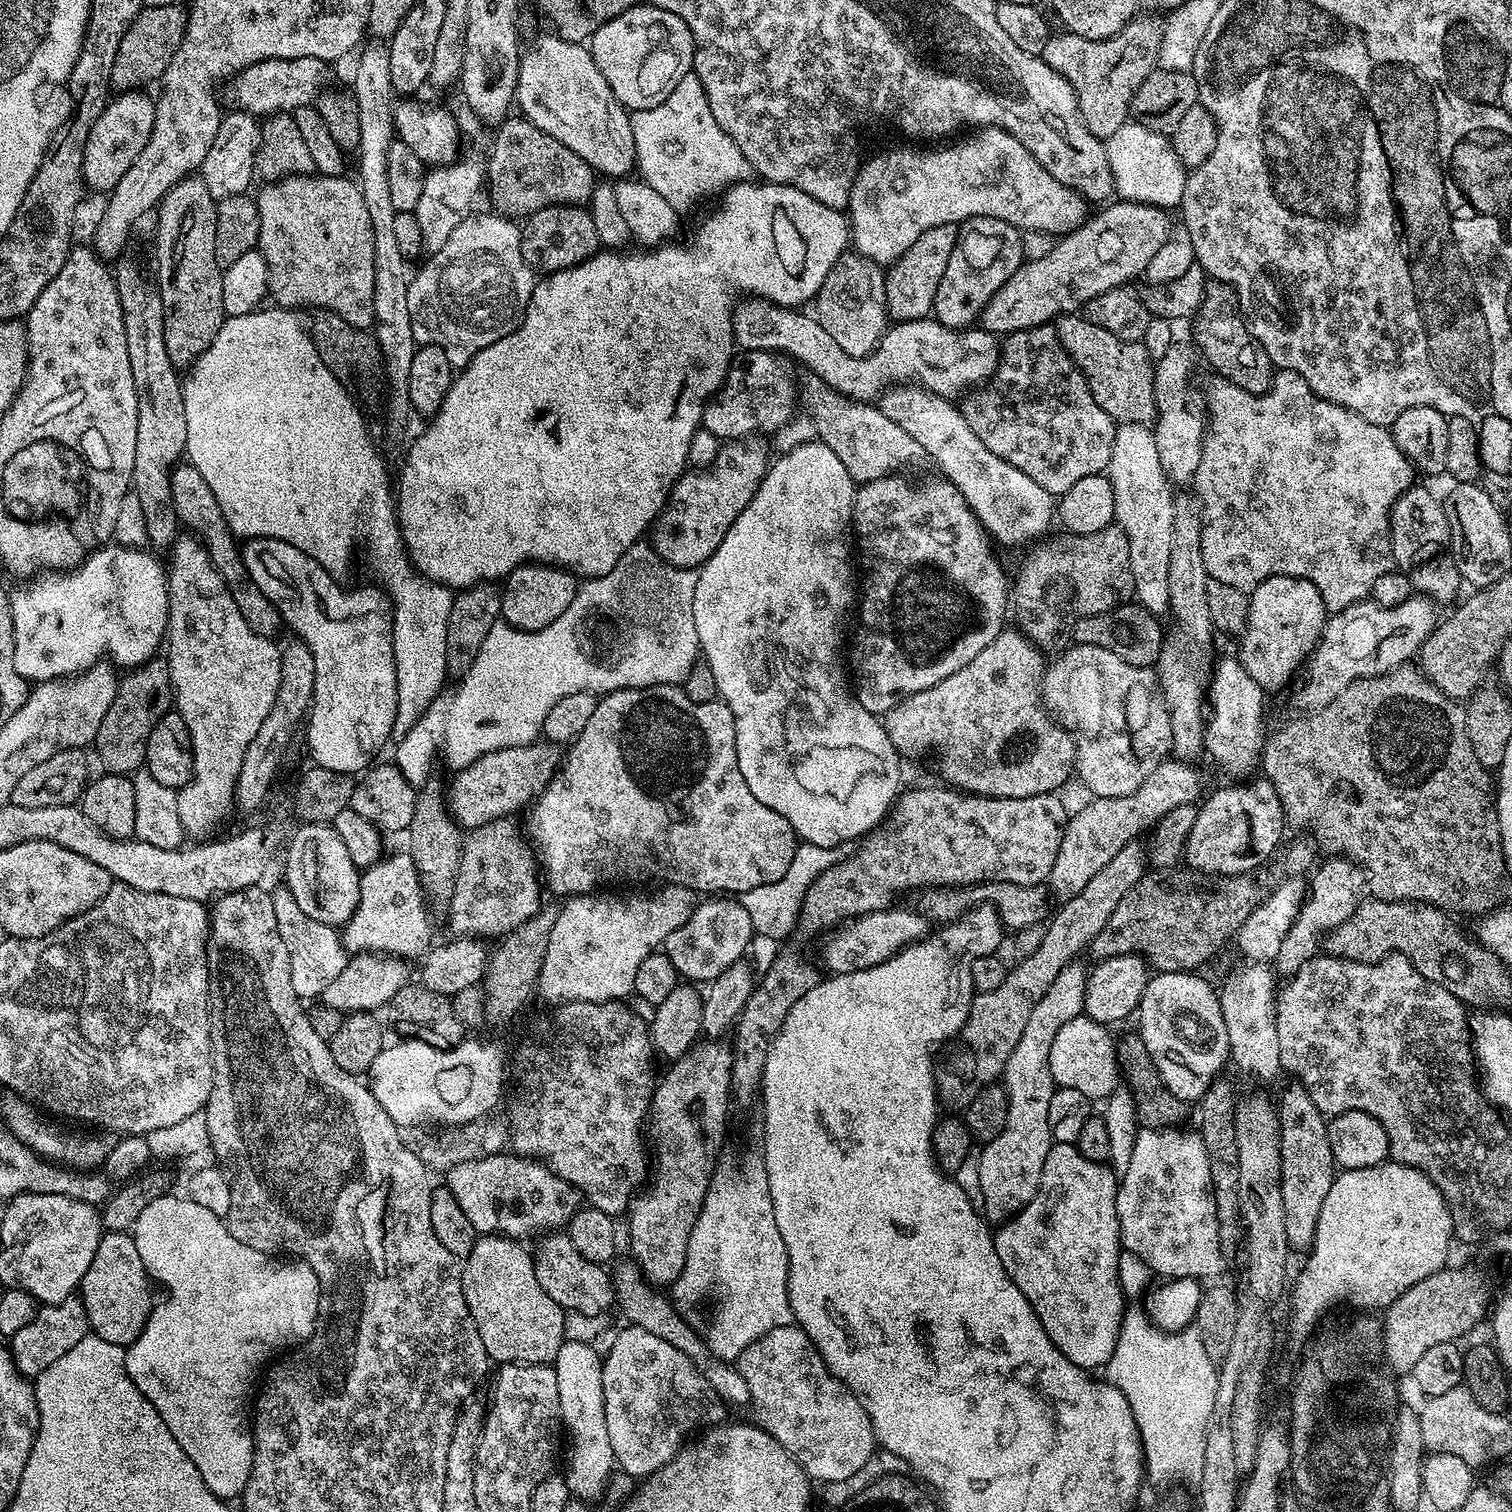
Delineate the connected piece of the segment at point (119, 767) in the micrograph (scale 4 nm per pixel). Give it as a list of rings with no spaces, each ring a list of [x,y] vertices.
[[[153,658],[121,675],[114,702],[110,702],[110,710],[106,710],[106,718],[102,718],[102,726],[98,726],[94,741],[96,756],[104,767],[101,769],[108,774],[135,773],[143,765],[150,730],[154,730],[158,718],[165,716],[173,704],[174,685],[163,659]]]

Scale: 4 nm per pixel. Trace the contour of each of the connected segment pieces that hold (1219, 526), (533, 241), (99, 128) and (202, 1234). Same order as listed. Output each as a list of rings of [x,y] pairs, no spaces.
[[[1295,374],[1277,375],[1270,387],[1259,394],[1247,392],[1229,380],[1216,378],[1206,391],[1206,403],[1206,435],[1200,447],[1194,485],[1203,515],[1202,562],[1209,577],[1251,594],[1270,576],[1301,576],[1316,587],[1329,613],[1341,612],[1346,610],[1346,606],[1365,599],[1378,576],[1393,571],[1390,511],[1410,484],[1402,482],[1403,488],[1394,492],[1388,492],[1386,488],[1382,496],[1378,478],[1372,478],[1372,464],[1368,464],[1368,468],[1364,464],[1364,452],[1370,452],[1370,432],[1376,430],[1376,425],[1370,428],[1366,418],[1338,404],[1340,438],[1324,444],[1332,446],[1334,442],[1340,442],[1340,446],[1334,444],[1334,452],[1328,450],[1328,454],[1334,456],[1328,456],[1324,448],[1324,460],[1334,458],[1332,462],[1314,462],[1312,454],[1322,454],[1322,448],[1316,446],[1318,440],[1290,440],[1292,432],[1300,432],[1300,420],[1304,420],[1302,424],[1306,424],[1306,430],[1310,430],[1310,408],[1314,408],[1314,416],[1320,412],[1320,408],[1326,408],[1323,398],[1316,396],[1302,377]]]
[[[551,202],[543,206],[545,208],[538,209],[528,221],[523,221],[521,227],[522,258],[532,267],[533,273],[561,272],[596,255],[601,243],[587,207]]]
[[[121,91],[109,99],[102,110],[98,122],[90,130],[90,138],[86,138],[86,150],[82,158],[82,174],[84,183],[96,192],[111,193],[118,182],[122,182],[122,174],[134,166],[134,158],[142,154],[142,146],[150,142],[150,134],[154,130],[156,117],[156,101],[147,91]]]
[[[165,1194],[157,1198],[156,1201],[150,1202],[142,1210],[142,1214],[139,1215],[136,1224],[130,1231],[130,1235],[138,1246],[138,1255],[142,1258],[142,1266],[157,1285],[159,1285],[158,1283],[164,1284],[165,1290],[168,1291],[168,1297],[161,1304],[159,1301],[153,1307],[142,1334],[138,1334],[136,1341],[127,1345],[124,1365],[128,1371],[128,1376],[134,1382],[134,1386],[138,1386],[138,1390],[152,1403],[154,1410],[158,1410],[162,1422],[166,1422],[170,1434],[174,1434],[178,1446],[182,1446],[182,1450],[186,1450],[186,1458],[190,1458],[190,1462],[194,1462],[198,1474],[202,1474],[202,1482],[206,1482],[206,1486],[217,1498],[225,1502],[232,1502],[235,1496],[237,1499],[243,1493],[254,1462],[254,1442],[252,1441],[254,1416],[249,1409],[248,1412],[244,1409],[244,1400],[251,1401],[253,1399],[254,1389],[257,1387],[256,1374],[260,1367],[262,1370],[277,1354],[299,1345],[301,1340],[305,1341],[311,1338],[320,1305],[320,1283],[314,1270],[310,1270],[310,1266],[305,1260],[299,1258],[283,1260],[275,1255],[254,1250],[254,1246],[246,1246],[242,1242],[238,1242],[238,1238],[234,1238],[234,1234],[230,1234],[227,1223],[221,1217],[210,1214],[210,1210],[198,1206],[198,1202],[189,1200],[183,1195],[180,1195],[181,1197],[172,1195]]]

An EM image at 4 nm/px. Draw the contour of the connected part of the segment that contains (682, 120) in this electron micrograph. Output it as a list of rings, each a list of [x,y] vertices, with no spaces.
[[[695,74],[684,76],[666,102],[650,110],[631,113],[631,118],[639,179],[662,194],[672,208],[688,208],[695,200],[711,192],[723,193],[733,184],[747,181],[753,175],[742,150],[738,150],[730,134],[714,122],[710,102]]]

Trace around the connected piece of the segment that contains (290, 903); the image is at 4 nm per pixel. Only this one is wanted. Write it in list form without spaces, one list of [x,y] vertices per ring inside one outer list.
[[[287,887],[271,889],[274,902],[274,918],[278,918],[278,934],[282,934],[282,942],[286,942],[286,954],[290,954],[290,982],[294,986],[294,994],[301,998],[318,998],[338,974],[347,966],[349,953],[344,951],[344,943],[339,931],[331,924],[323,924],[310,914],[299,909]]]

